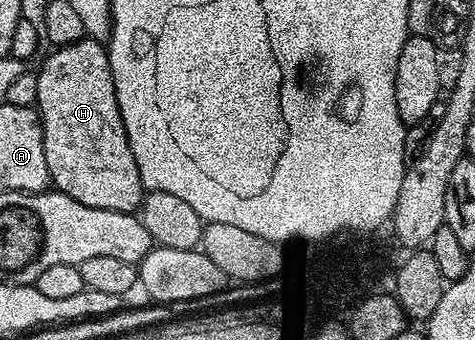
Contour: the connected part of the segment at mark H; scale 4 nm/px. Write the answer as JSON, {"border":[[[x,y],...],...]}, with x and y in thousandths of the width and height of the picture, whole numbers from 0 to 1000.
{"border":[[[179,106],[171,121],[154,121],[147,132],[126,132],[112,147],[114,159],[91,185],[88,203],[78,206],[84,268],[80,271],[80,332],[88,341],[88,394],[93,397],[93,444],[101,468],[101,503],[112,553],[124,568],[141,568],[160,597],[177,597],[177,609],[217,615],[219,621],[253,621],[255,626],[282,626],[297,618],[303,559],[295,503],[286,479],[286,456],[278,456],[278,432],[269,421],[269,397],[261,385],[261,350],[253,350],[253,303],[244,303],[244,256],[232,206],[232,159],[225,135],[196,109]]]}

